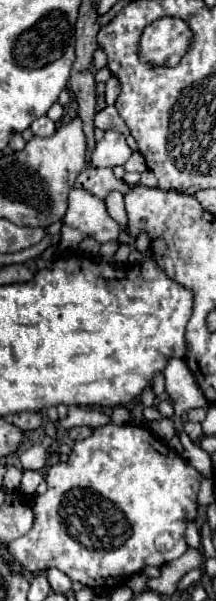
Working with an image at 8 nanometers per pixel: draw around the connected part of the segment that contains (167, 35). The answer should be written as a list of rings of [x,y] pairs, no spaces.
[[[161,17],[143,29],[139,61],[149,65],[179,65],[191,47],[191,27],[179,17]]]

